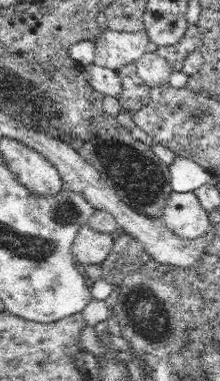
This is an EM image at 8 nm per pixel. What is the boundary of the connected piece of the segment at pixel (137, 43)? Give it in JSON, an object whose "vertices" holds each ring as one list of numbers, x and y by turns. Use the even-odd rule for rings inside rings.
{"vertices":[[100,30,92,44,96,49,94,63,118,71,122,65,135,62,147,51,149,34,143,32,118,32]]}

